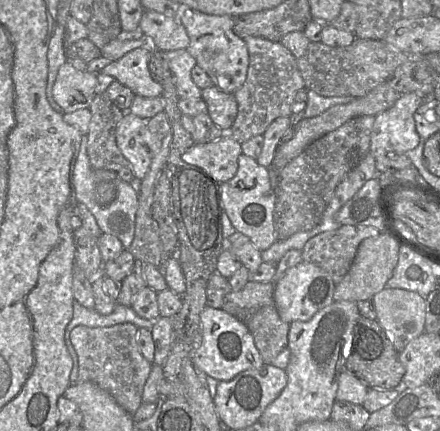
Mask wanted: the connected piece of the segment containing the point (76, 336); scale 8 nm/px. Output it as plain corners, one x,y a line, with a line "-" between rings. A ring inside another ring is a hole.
121,323
109,327
77,326
71,332
71,342
79,361
77,382
96,384
130,415
134,415
143,403
143,389
152,368
152,363
138,348
138,329
132,323

